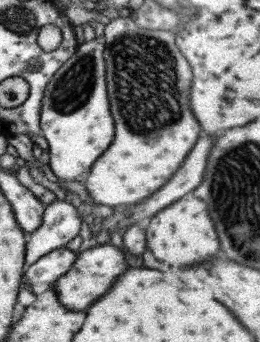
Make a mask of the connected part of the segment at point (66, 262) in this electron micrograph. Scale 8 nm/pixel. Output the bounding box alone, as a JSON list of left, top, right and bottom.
[23,247,76,284]

